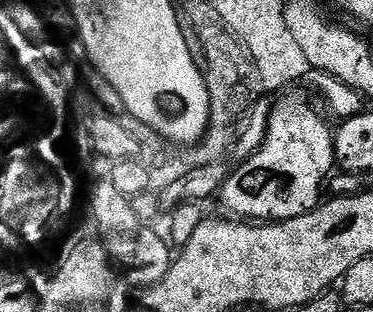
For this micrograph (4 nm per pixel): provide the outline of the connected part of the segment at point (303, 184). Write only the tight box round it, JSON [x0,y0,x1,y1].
[218,97,337,223]

